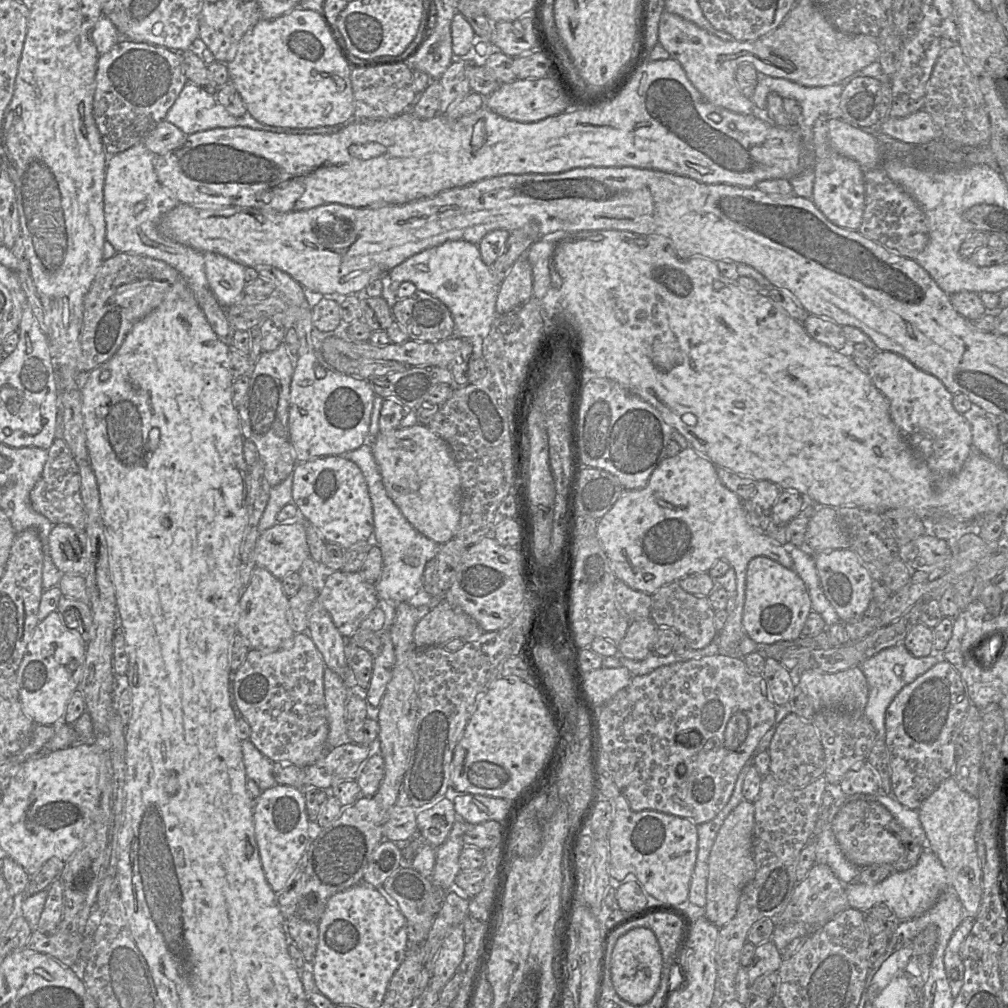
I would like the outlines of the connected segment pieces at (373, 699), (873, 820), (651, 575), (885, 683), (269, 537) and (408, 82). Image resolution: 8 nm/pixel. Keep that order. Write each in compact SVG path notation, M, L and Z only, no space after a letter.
M390 628L381 634L381 641L382 651L374 658L373 674L366 692L366 701L372 709L377 709L380 706L395 665L395 652Z
M856 800L845 804L834 817L831 827L844 856L860 868L887 864L892 866L895 872L903 872L917 864L925 849L877 802Z
M691 446L680 450L673 457L663 459L650 475L644 488L624 489L612 508L598 520L596 536L617 579L630 588L649 595L660 587L691 574L708 573L719 560L728 562L736 573L735 608L728 613L723 629L716 636L720 654L726 656L738 656L738 645L742 637L747 635L742 625L742 617L750 560L757 556L766 556L786 568L793 568L793 560L784 546L772 540L768 533L757 531L749 524L740 499L722 483L716 466Z
M903 643L885 648L861 663L860 668L868 683L868 701L863 713L875 728L877 739L885 739L885 714L896 695L936 663L938 658L934 655L914 657Z
M296 518L295 522L276 523L260 533L255 547L256 566L267 569L279 580L290 573L299 572L304 560L310 556L306 540L305 522L303 518Z
M383 65L351 67L351 85L354 96L354 119L381 120L395 117L415 104L413 69L410 65Z

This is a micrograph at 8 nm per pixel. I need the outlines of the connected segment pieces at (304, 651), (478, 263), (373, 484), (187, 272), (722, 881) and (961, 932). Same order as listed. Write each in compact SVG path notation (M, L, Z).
M307 632L295 633L293 639L276 650L258 650L250 649L247 657L241 667L235 672L234 681L234 695L235 701L242 716L247 720L251 727L251 735L249 740L255 745L255 747L266 756L271 762L285 762L292 763L296 766L306 768L321 757L323 757L327 751L325 748L326 740L329 732L329 724L327 718L326 701L324 695L324 670L326 668L325 662L321 653L316 648L312 638Z
M452 240L423 250L394 267L381 277L382 297L392 309L398 301L397 291L401 283L412 282L417 290L439 299L450 311L455 334L461 339L483 344L497 318L496 301L501 282L496 279L492 267L481 258L477 243Z
M377 396L375 397L374 400L374 406L373 406L373 411L372 411L372 416L371 416L371 423L370 423L370 428L369 428L369 434L368 434L368 441L363 444L361 447L359 447L356 450L347 452L343 455L338 455L338 456L343 456L349 460L351 460L352 462L354 462L362 471L367 486L368 486L368 491L369 491L369 495L370 495L370 499L371 499L371 503L372 503L372 509L373 509L373 520L374 520L374 532L373 532L373 538L372 538L372 542L373 544L376 544L379 546L381 553L382 553L382 559L383 559L383 568L382 568L382 574L381 577L379 579L379 581L377 582L376 586L376 591L377 591L377 595L379 597L380 602L395 602L396 604L400 603L400 602L409 602L410 600L412 600L413 598L415 598L415 596L418 594L418 592L420 592L421 590L423 590L424 588L424 570L425 570L425 566L426 563L431 560L432 558L436 557L438 555L439 549L440 549L440 545L437 544L436 542L432 541L431 539L427 538L426 536L424 536L423 534L421 534L420 532L418 532L410 523L409 521L405 518L405 516L402 514L402 512L400 511L400 509L396 506L396 504L393 502L393 500L389 497L383 481L382 481L382 475L379 469L379 466L374 458L373 455L373 451L372 451L372 443L373 440L375 440L375 438L378 436L379 434L379 419L380 419L380 413L381 413L381 409L382 409L382 405L384 402L384 398Z
M139 143L121 153L109 156L104 184L104 216L106 241L103 260L119 253L140 254L162 261L182 276L190 287L216 335L229 340L233 329L228 323L225 308L210 289L206 273L204 253L172 240L160 231L162 217L179 203L175 195L163 186L155 171L155 156Z
M743 799L725 818L719 829L708 859L708 876L706 904L702 911L694 911L702 914L706 919L718 928L726 925L736 915L742 889L754 878L756 865L753 857L753 829L754 829L754 805Z
M966 917L951 936L944 954L944 966L953 998L963 986L965 968L960 957L960 948L974 926L974 918Z

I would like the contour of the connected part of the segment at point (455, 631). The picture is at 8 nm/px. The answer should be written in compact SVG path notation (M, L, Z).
M440 602L417 622L414 643L418 649L444 646L454 638L461 638L464 642L474 641L483 632L471 616L446 602Z

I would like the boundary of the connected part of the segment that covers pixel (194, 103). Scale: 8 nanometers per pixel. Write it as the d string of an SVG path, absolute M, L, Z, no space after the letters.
M189 82L185 84L175 103L168 111L165 121L178 127L187 136L216 128L246 127L278 134L284 134L288 132L288 129L291 129L262 124L255 120L248 112L242 117L234 117L217 101L215 95L208 94L200 87Z

